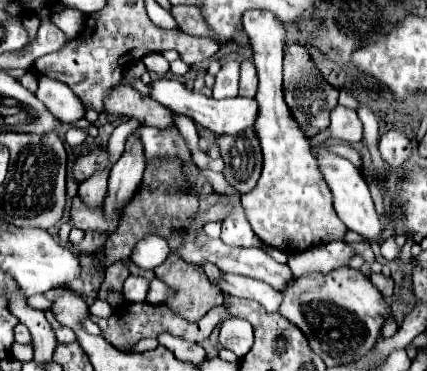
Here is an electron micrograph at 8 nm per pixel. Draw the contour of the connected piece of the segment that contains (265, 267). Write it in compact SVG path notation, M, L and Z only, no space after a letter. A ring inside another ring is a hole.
M208 238L204 248L198 248L196 242L186 242L186 246L182 246L178 250L178 254L194 264L202 264L204 260L210 260L212 264L216 264L222 272L230 272L230 274L240 274L240 276L248 276L248 278L256 278L262 280L266 284L270 284L274 290L284 290L284 286L290 282L294 282L294 274L286 264L276 262L274 258L270 258L262 248L234 248L234 246L226 246L222 240L212 240Z

